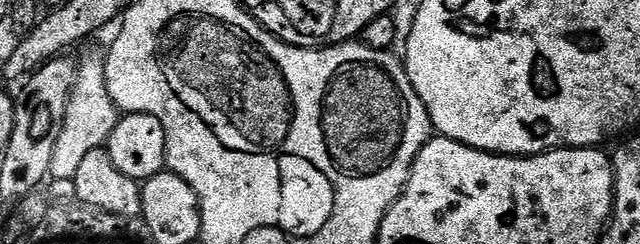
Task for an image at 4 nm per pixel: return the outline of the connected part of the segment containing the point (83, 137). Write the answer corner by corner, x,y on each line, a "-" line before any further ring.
99,54
85,55
75,67
73,88
66,103
67,111
63,117
63,129
59,129
58,140
55,141
54,153
51,156
49,175
53,179
73,179
79,165
87,153
105,147
119,118
117,106
111,101
111,93
107,93
105,80
105,60

